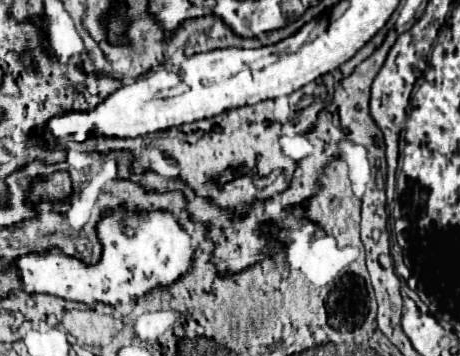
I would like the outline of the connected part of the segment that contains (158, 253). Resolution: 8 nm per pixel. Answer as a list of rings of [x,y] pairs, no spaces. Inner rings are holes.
[[[166,210],[151,213],[127,213],[127,217],[136,217],[140,225],[137,238],[125,238],[119,230],[117,218],[103,218],[97,236],[103,244],[103,256],[95,266],[85,266],[77,258],[69,258],[59,250],[47,254],[27,254],[19,258],[19,274],[23,280],[25,292],[45,292],[61,296],[65,300],[77,302],[105,302],[117,304],[131,298],[147,294],[151,288],[169,286],[191,266],[193,242],[179,228],[174,214]]]

